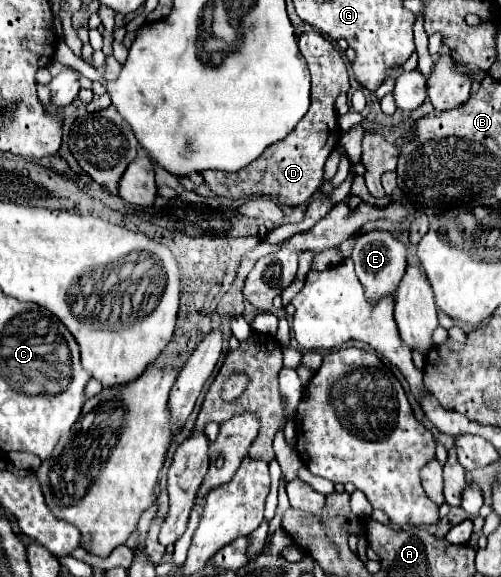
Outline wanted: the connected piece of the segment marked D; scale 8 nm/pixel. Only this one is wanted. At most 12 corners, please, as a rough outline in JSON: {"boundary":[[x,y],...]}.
{"boundary":[[299,37],[311,107],[237,173],[201,171],[225,199],[287,207],[323,187],[339,141],[335,99],[349,89],[339,51]]}

